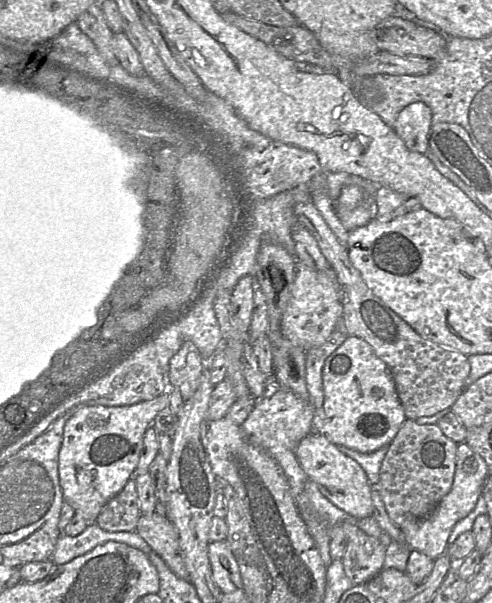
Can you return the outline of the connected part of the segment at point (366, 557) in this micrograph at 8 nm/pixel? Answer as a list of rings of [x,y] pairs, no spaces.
[[[343,524],[341,526],[348,539],[347,549],[341,558],[345,574],[353,585],[362,584],[383,569],[386,546],[378,539],[366,534],[357,526],[349,524]]]

